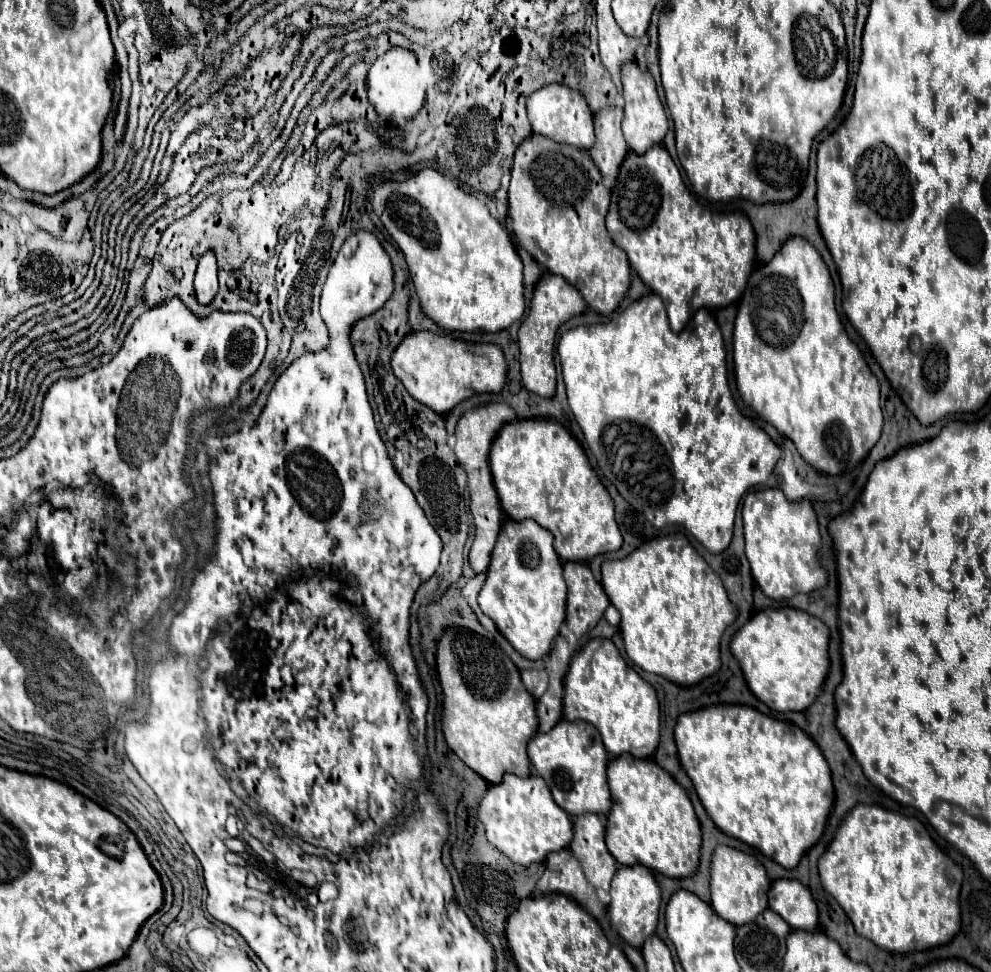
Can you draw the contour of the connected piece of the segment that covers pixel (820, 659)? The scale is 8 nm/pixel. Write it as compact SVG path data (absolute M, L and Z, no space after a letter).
M764 608L732 636L730 650L738 660L748 688L778 712L806 710L824 684L828 660L828 626L798 608Z

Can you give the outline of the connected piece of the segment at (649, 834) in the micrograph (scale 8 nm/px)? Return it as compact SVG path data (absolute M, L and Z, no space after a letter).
M622 754L608 764L608 784L612 792L612 808L606 816L606 846L610 854L624 866L642 864L670 878L692 876L702 842L700 824L692 802L674 778L652 760Z

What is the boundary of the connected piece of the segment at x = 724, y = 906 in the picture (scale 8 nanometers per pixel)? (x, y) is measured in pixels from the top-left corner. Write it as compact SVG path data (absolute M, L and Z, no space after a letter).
M718 846L714 850L710 862L710 892L712 892L712 908L720 918L724 918L734 926L752 922L756 914L768 908L766 898L768 888L770 880L766 876L766 870L754 856L730 846Z

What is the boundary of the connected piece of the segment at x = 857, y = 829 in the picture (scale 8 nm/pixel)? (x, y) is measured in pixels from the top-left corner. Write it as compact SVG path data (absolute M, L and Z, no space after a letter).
M858 804L842 820L832 844L828 846L828 850L822 854L822 858L818 862L818 872L820 872L820 880L822 880L824 890L844 908L844 912L848 914L850 922L856 928L856 932L860 936L872 940L876 946L888 950L888 952L906 954L906 952L914 952L914 950L928 950L928 948L934 948L934 946L942 946L942 944L948 944L954 938L954 934L960 930L958 894L960 894L960 886L962 886L962 870L946 856L944 851L932 842L926 826L916 818L908 818L908 816L898 814L898 812L892 812L892 810L886 810L886 808L880 808L880 806L872 806L872 804Z

